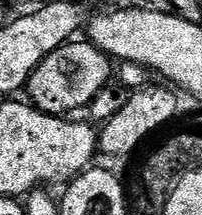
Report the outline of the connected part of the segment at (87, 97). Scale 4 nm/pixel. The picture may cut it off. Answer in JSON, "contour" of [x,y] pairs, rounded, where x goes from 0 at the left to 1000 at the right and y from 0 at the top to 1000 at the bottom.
{"contour":[[[347,191],[272,228],[158,330],[134,372],[134,460],[188,516],[233,535],[342,544],[396,507],[436,502],[446,470],[550,381],[569,293],[450,195]]]}

